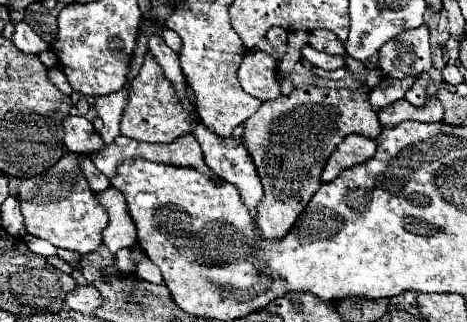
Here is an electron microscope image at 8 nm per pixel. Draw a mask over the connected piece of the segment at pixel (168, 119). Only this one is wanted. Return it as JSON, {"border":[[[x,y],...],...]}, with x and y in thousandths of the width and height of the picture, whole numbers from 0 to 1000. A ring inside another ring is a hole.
{"border":[[[317,158],[308,177],[308,202],[300,208],[300,227],[278,258],[274,320],[266,332],[257,376],[261,419],[313,444],[368,444],[390,419],[415,413],[415,370],[420,357],[394,339],[394,326],[385,326],[377,283],[368,283],[368,258],[351,239],[351,220],[343,220],[343,202],[334,202],[334,183]]]}

